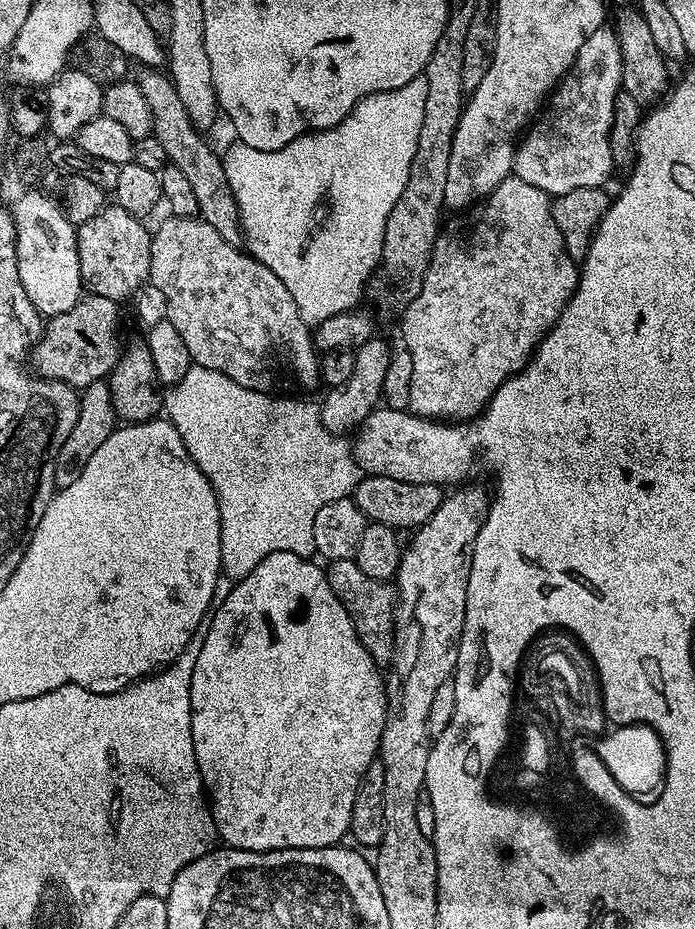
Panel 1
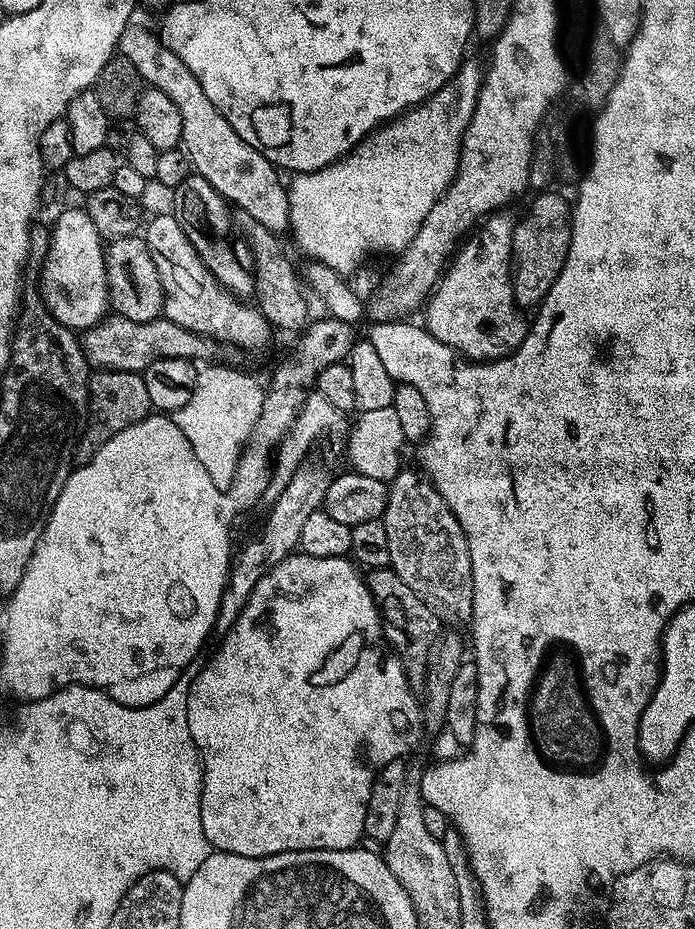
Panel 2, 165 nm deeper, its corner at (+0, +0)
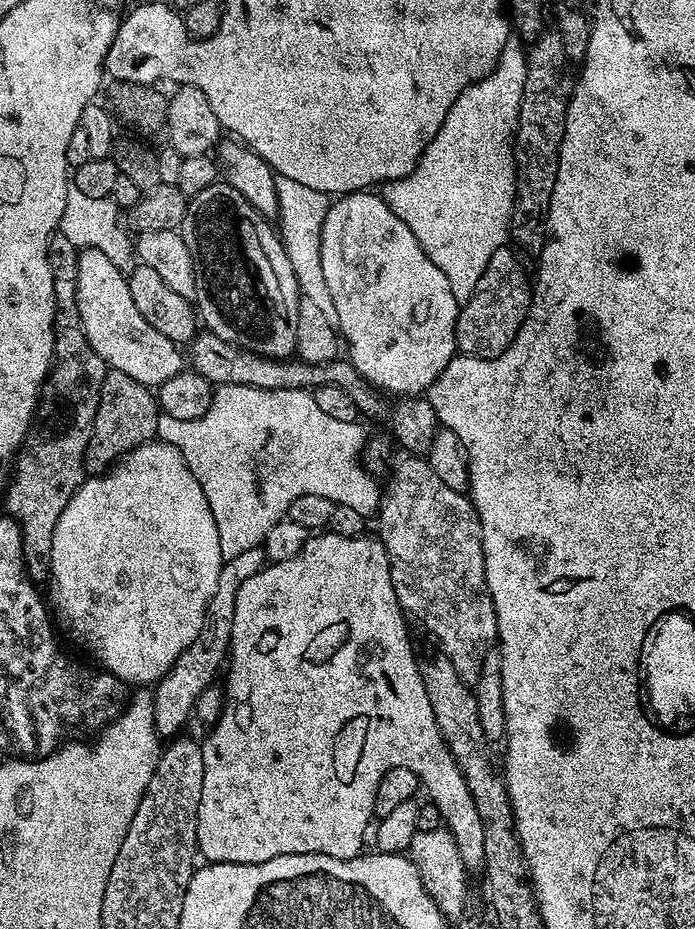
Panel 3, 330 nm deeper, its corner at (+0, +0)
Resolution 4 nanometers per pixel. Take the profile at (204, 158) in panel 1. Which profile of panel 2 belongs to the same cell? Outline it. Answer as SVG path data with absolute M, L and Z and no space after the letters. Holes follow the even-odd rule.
M239 210L232 212L233 229L244 239L248 252L252 255L251 271L254 273L254 296L258 301L258 307L262 315L268 319L273 329L284 332L299 333L309 323L308 300L305 285L296 277L296 268L292 265L290 257L284 253L280 245L281 237L277 233L266 230L262 222L250 218L250 214ZM301 284L301 285L300 285ZM304 292L305 296L304 297ZM308 299L308 300L307 300Z

